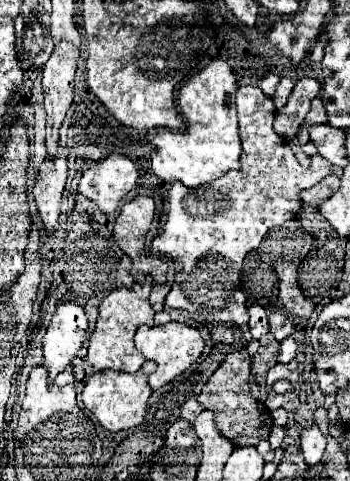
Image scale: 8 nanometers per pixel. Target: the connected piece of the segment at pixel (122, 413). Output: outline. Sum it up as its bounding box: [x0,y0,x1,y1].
[82,362,156,432]

